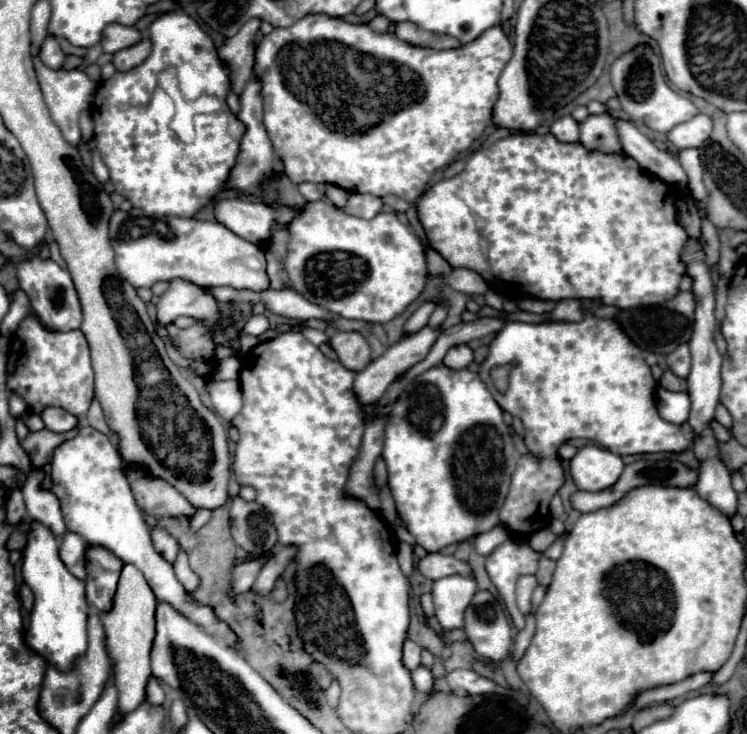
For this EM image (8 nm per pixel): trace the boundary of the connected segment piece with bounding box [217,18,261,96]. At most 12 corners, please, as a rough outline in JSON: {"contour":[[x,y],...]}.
{"contour":[[251,18],[217,48],[229,68],[231,90],[239,96],[251,80],[255,34]]}

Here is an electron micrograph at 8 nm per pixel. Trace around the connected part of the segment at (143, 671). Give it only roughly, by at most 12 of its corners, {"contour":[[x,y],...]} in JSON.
{"contour":[[125,564],[99,614],[119,712],[145,700],[157,598]]}

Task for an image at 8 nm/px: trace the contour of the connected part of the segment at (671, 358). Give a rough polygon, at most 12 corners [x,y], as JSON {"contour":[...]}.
{"contour":[[681,344],[667,356],[669,370],[687,378],[689,346]]}

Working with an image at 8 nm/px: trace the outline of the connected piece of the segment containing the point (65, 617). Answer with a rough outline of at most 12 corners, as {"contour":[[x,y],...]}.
{"contour":[[31,522],[23,580],[25,644],[61,670],[87,648],[81,580],[55,534]]}

